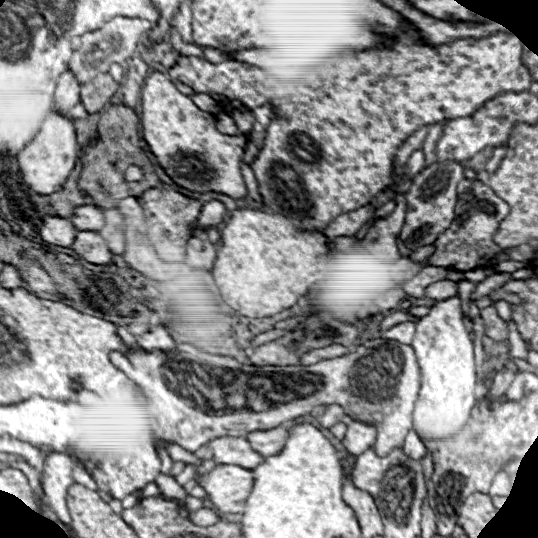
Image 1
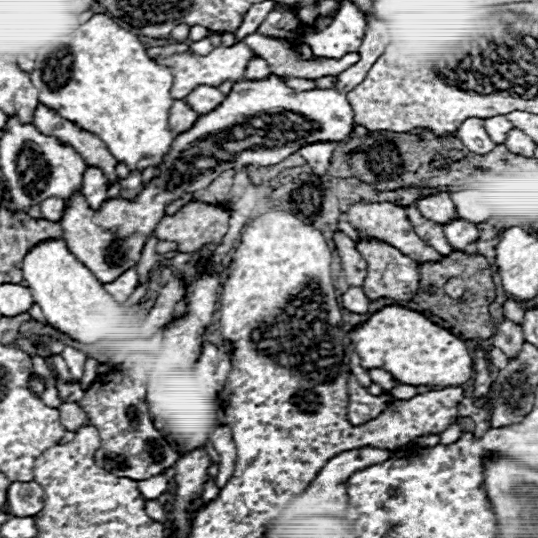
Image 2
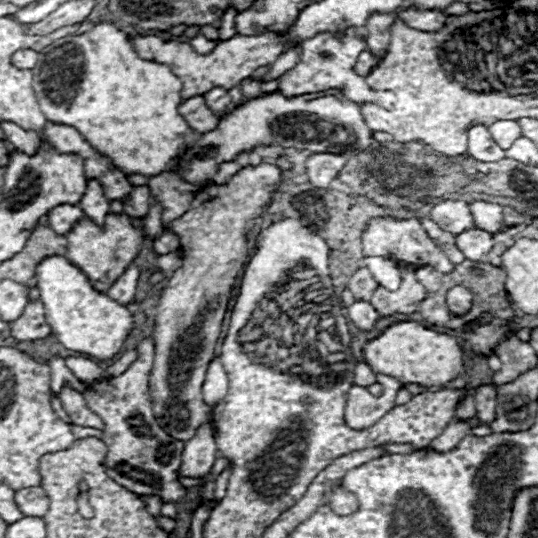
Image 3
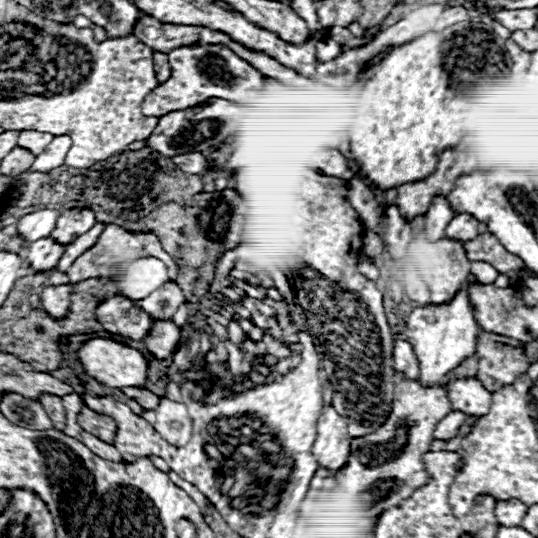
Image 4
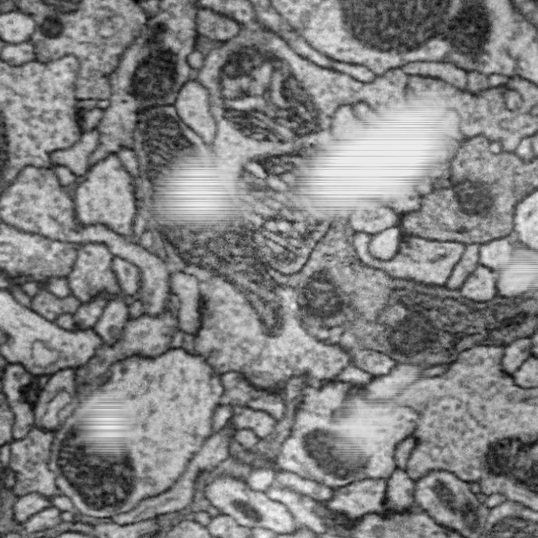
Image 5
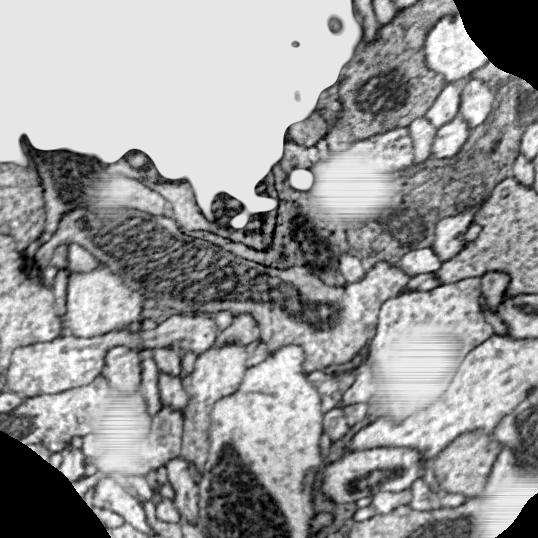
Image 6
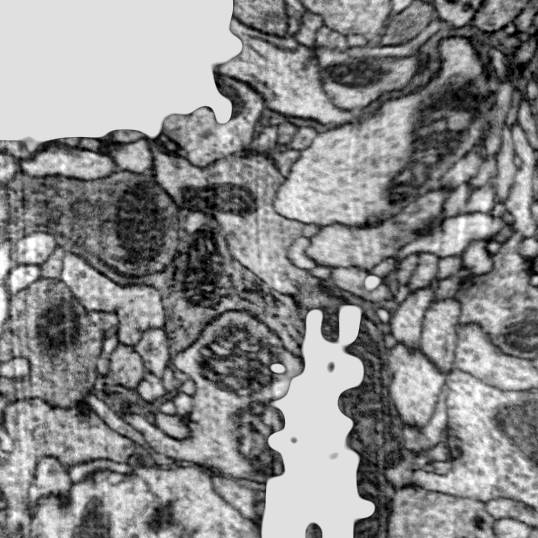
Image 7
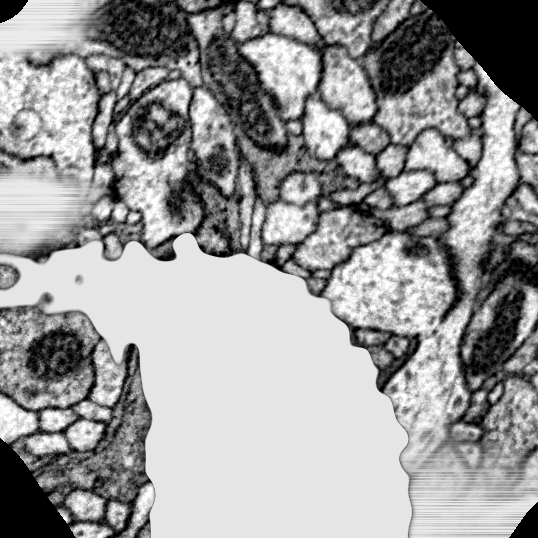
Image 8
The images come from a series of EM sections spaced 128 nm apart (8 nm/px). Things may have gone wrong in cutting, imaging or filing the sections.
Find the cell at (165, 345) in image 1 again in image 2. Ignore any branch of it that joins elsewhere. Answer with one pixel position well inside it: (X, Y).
(319, 156)

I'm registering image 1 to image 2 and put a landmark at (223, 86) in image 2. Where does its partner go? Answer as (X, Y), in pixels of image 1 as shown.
(202, 446)

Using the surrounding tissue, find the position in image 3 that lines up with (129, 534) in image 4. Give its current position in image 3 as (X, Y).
(419, 526)

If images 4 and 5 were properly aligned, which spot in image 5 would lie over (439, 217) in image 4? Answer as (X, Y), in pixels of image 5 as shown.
(104, 336)

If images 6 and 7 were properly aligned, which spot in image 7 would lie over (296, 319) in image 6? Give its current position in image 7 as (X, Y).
(270, 221)

